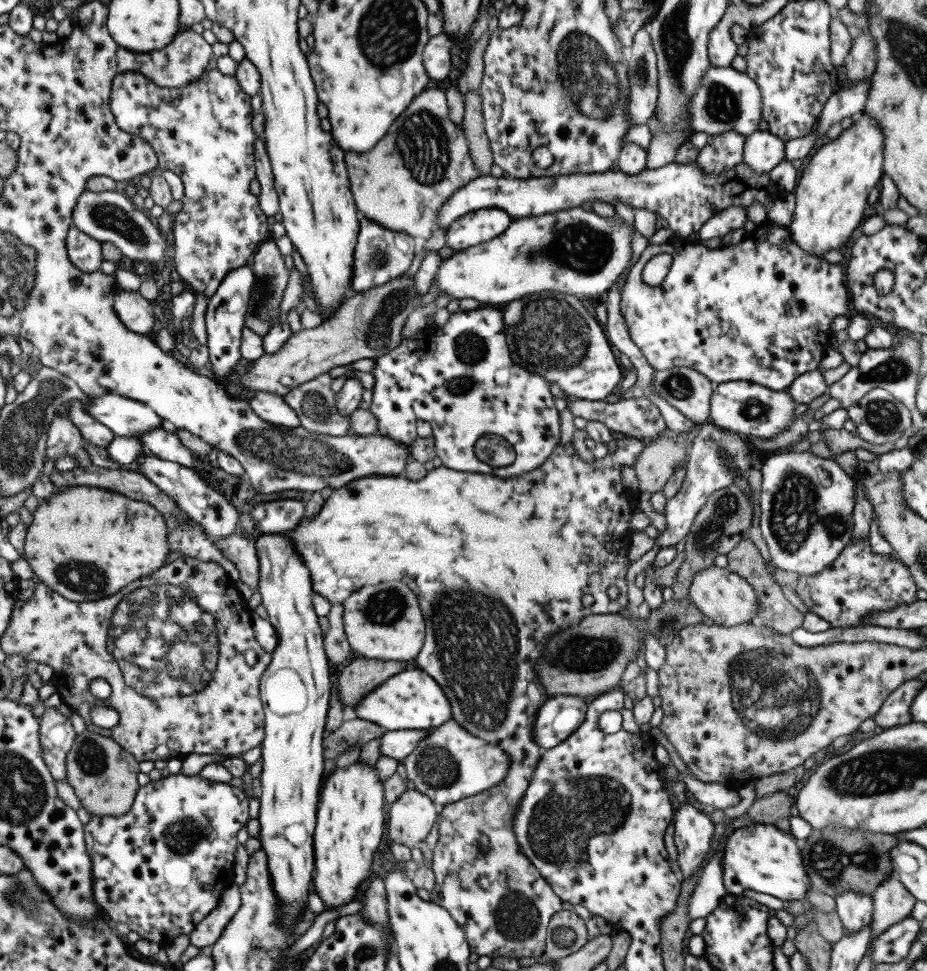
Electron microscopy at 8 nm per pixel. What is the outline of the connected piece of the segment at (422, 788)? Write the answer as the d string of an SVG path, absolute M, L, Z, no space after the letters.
M454 720L433 728L428 735L400 763L404 765L406 778L412 780L415 789L430 797L438 807L496 787L510 770L510 755L504 749L472 736L472 733L466 732Z

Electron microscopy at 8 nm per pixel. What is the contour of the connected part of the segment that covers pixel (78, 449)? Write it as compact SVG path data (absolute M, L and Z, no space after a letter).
M55 415L52 422L49 424L49 429L46 434L47 444L45 455L52 461L57 462L64 455L72 455L79 460L80 468L89 468L94 466L91 464L90 456L86 452L86 448L82 448L82 435L79 428L69 419L68 416Z

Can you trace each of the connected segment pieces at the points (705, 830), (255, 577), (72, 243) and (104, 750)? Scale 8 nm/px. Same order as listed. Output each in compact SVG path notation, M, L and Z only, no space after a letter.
M686 800L680 801L673 818L677 861L684 880L694 875L698 867L702 867L704 857L712 845L715 825L710 816L696 809L692 803L686 803Z
M231 535L229 538L214 541L216 547L222 551L224 557L230 559L238 569L240 579L248 584L253 591L258 590L260 580L260 559L256 553L254 537L243 538L242 535Z
M72 226L65 239L65 245L73 266L87 273L101 271L101 265L105 261L98 240Z
M85 729L77 734L66 759L66 779L78 800L91 815L120 816L126 814L138 789L139 762L132 753L120 747L112 738Z

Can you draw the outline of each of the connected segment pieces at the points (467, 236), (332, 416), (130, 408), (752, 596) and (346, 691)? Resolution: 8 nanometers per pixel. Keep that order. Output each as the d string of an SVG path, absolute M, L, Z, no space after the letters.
M497 207L468 212L447 228L445 246L461 251L489 241L504 232L514 219L508 212Z
M330 373L299 384L283 396L296 412L301 427L328 436L344 436L350 432L349 416L340 416L336 398L330 389Z
M116 394L90 395L88 414L114 432L115 436L136 437L162 427L162 418L146 403Z
M710 565L692 577L690 583L689 600L704 616L712 618L714 624L732 627L738 624L750 623L753 616L758 614L758 600L751 584L729 569Z
M354 658L348 665L339 668L334 678L338 684L338 698L342 706L354 708L372 690L376 690L388 678L408 668L417 668L416 662L396 662L396 660L374 660L374 658Z

